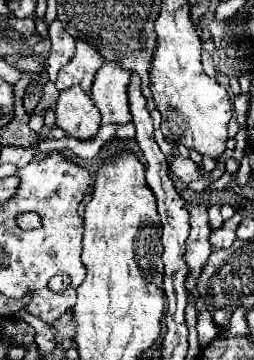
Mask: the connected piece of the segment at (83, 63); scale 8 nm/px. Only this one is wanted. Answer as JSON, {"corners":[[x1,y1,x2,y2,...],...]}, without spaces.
{"corners":[[76,41,76,53,68,65,64,65,56,79,56,89,64,91,72,85,80,85,86,93,90,93,90,85,94,81,94,73,102,67,104,59,88,41]]}

